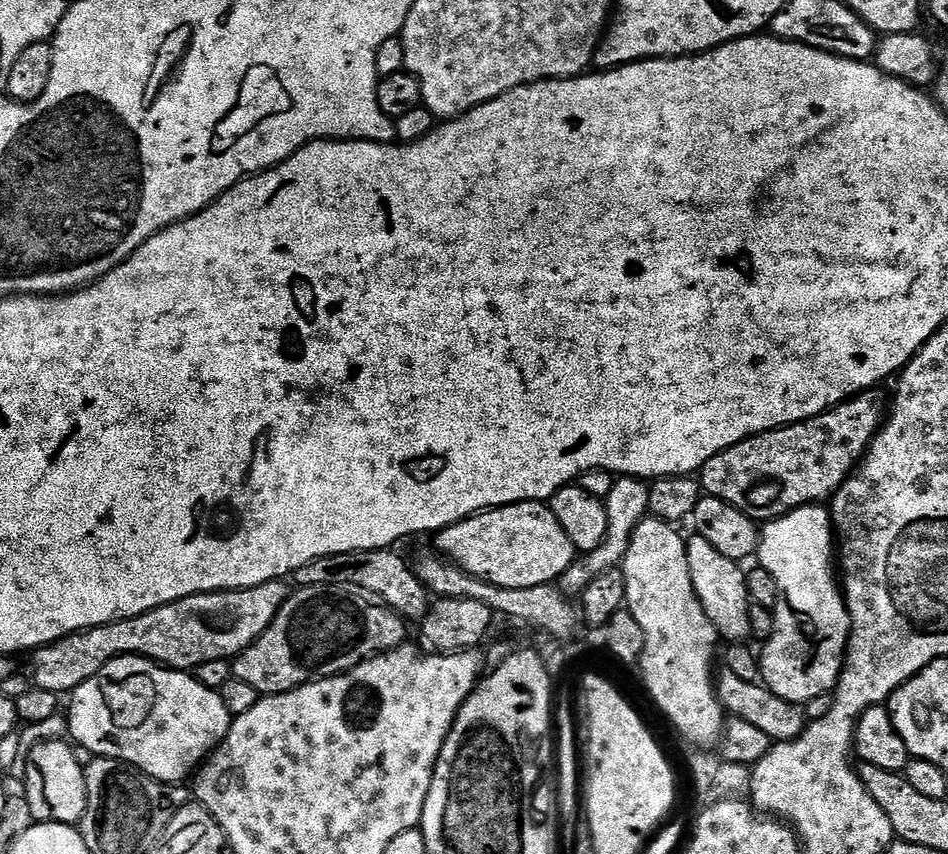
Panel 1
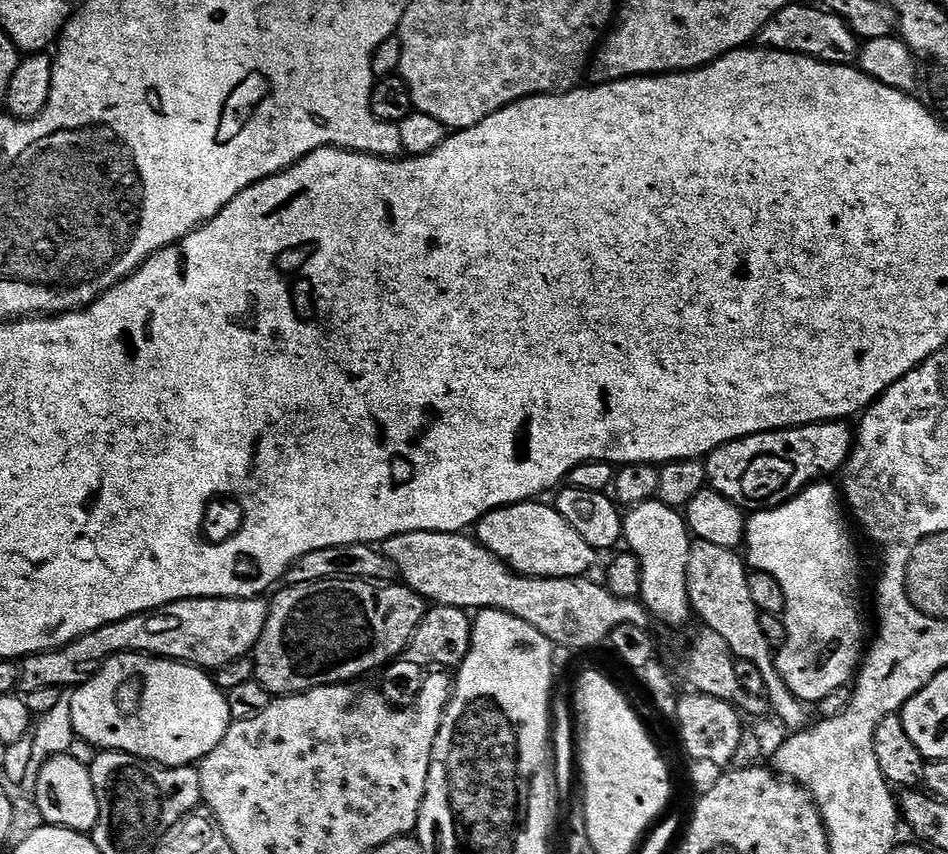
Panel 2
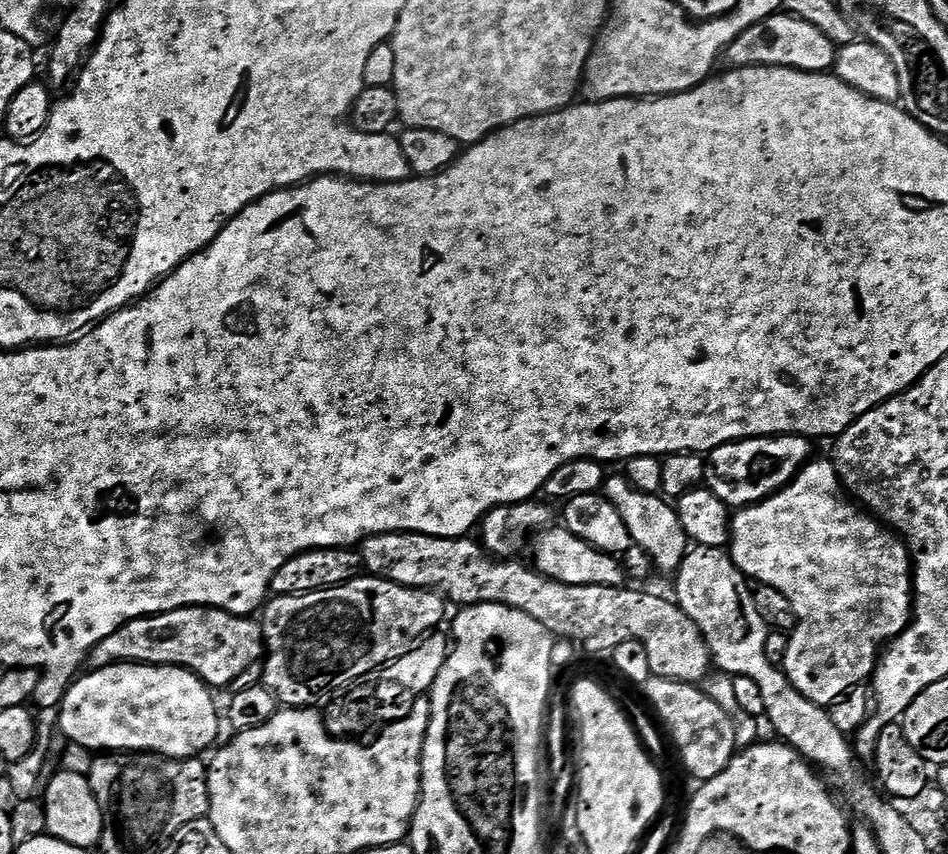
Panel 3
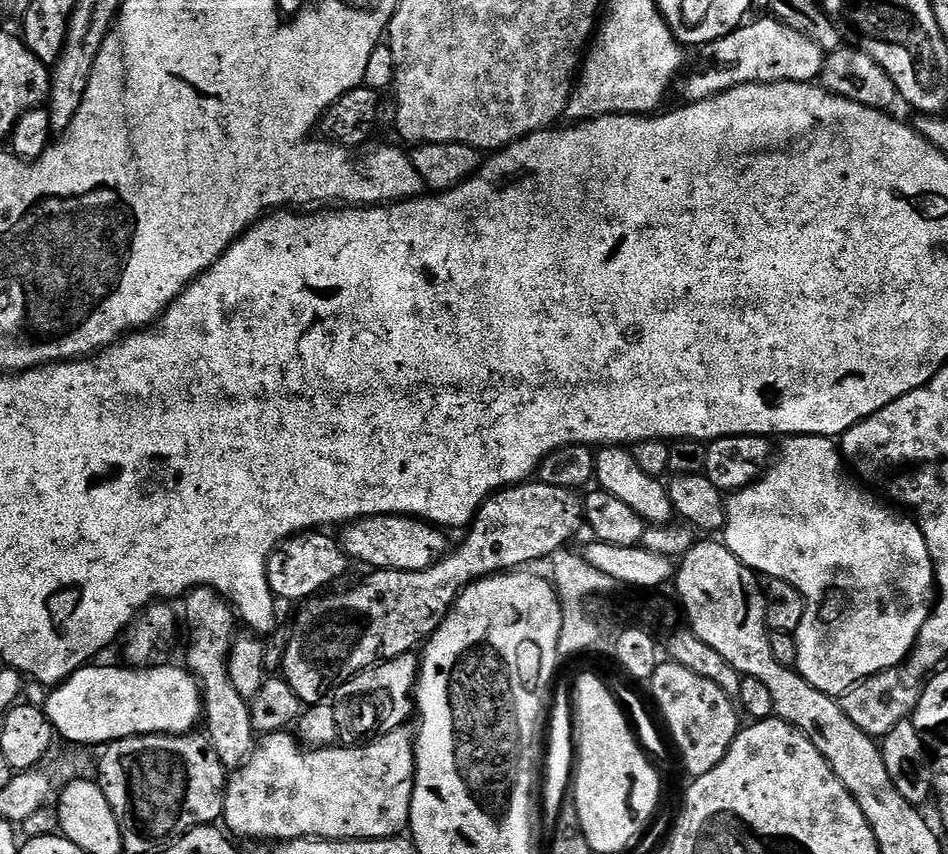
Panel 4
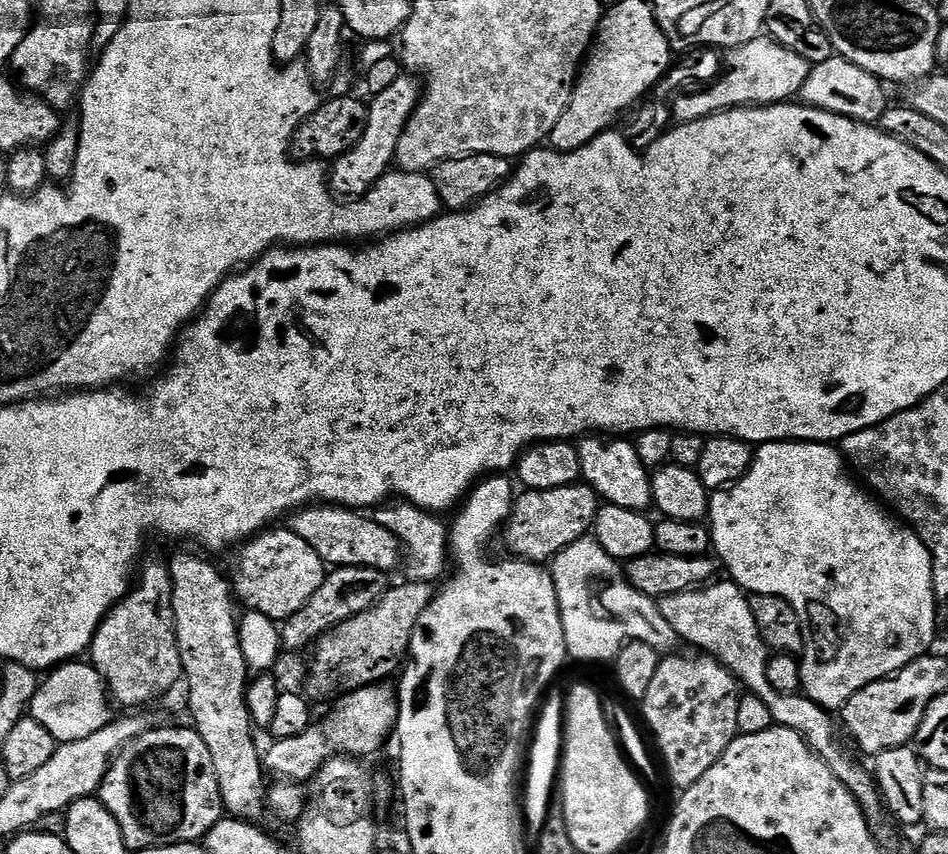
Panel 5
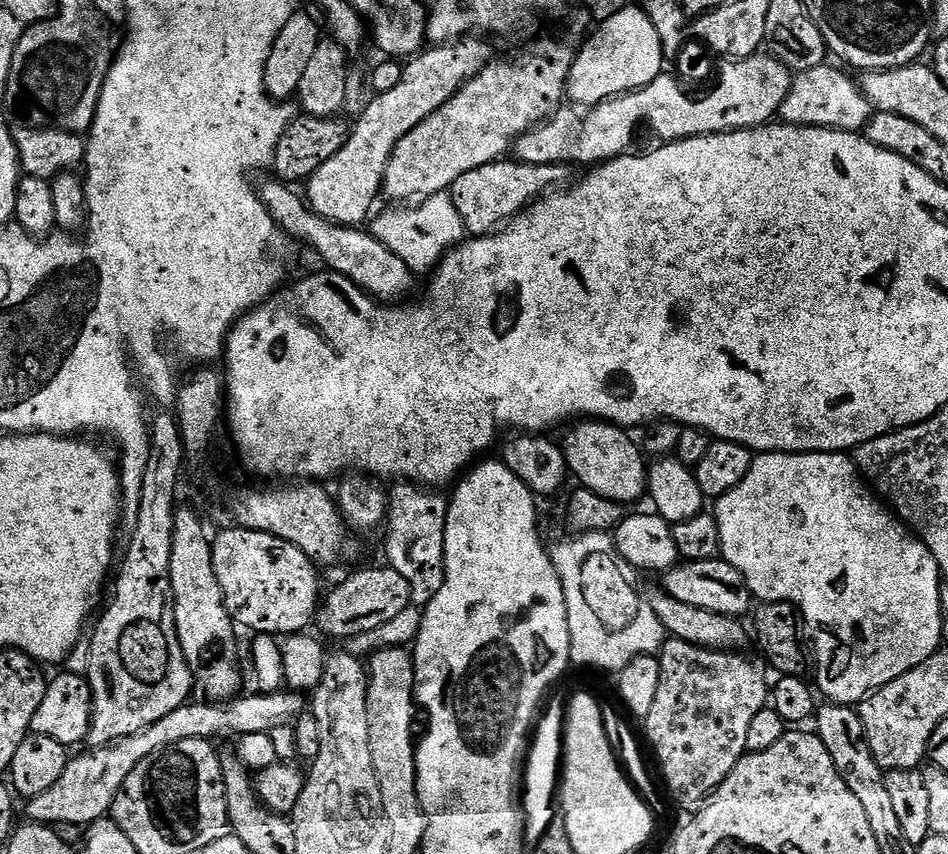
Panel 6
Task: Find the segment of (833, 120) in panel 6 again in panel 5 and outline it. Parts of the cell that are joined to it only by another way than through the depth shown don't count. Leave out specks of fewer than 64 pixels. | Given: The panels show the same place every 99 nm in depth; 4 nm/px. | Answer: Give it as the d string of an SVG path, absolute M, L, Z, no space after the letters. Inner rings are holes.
M833 54L828 59L811 65L799 99L814 108L830 110L834 114L854 118L863 124L876 124L890 106L888 92L884 88L887 88L885 81L862 70L862 66L856 66L854 62Z

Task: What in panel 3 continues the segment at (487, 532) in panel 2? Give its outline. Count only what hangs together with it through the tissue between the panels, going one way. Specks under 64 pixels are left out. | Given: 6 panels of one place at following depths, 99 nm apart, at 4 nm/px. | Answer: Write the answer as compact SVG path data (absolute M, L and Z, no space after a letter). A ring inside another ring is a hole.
M549 526L537 531L530 540L530 552L535 571L549 580L570 586L610 586L621 587L625 583L624 565L611 552L599 552L594 546L582 542L570 530L563 526ZM557 527L557 528L556 528ZM536 563L536 564L535 564Z

